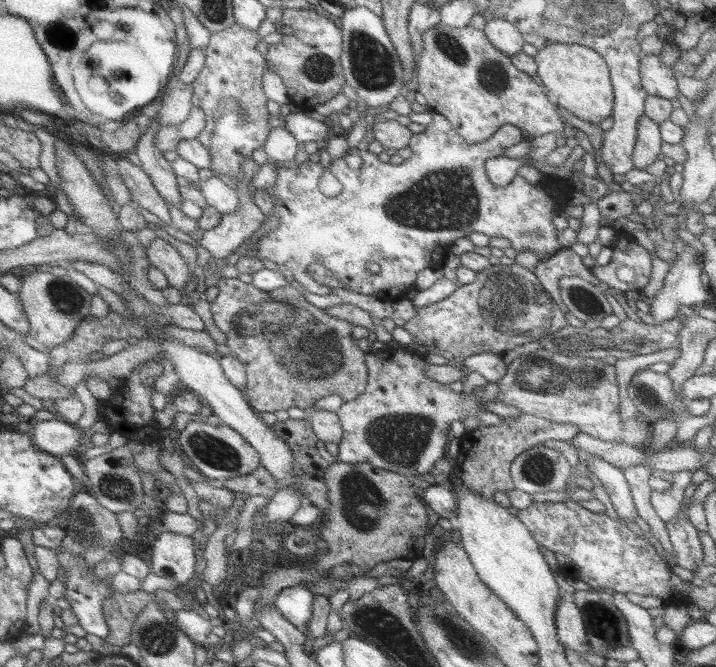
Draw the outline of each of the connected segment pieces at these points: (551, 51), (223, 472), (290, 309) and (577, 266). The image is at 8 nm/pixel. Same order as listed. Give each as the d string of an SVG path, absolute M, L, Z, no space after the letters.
M554 43L542 48L533 58L537 65L537 76L553 104L578 116L580 120L598 126L611 116L614 97L610 74L604 58L598 52L580 44Z
M191 421L178 434L184 452L196 466L196 470L204 474L208 480L216 479L226 482L237 476L252 474L262 464L261 453L241 432L224 424L217 426L208 423Z
M224 277L219 279L218 287L219 295L211 304L215 324L226 334L232 355L246 365L249 383L244 392L259 413L280 412L290 408L308 410L323 396L333 394L340 395L345 402L351 401L366 388L369 375L366 364L367 353L362 351L358 347L357 340L354 340L352 324L332 317L310 303L296 286L288 285L266 292L253 282L243 282L239 277Z
M562 249L549 259L538 260L534 274L551 299L566 313L568 310L562 302L560 279L565 276L577 276L590 284L597 285L599 280L592 274L591 268L584 265L583 258L572 249Z

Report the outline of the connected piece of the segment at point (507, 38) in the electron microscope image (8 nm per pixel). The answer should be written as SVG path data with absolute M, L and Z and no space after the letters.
M493 18L486 21L484 35L500 53L510 58L519 54L525 44L521 32L507 20Z

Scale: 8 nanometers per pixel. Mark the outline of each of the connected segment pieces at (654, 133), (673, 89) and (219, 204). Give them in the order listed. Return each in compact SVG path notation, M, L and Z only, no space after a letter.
M640 116L637 139L632 155L634 169L645 170L644 167L657 160L661 152L663 140L659 132L659 124L654 124L648 116Z
M660 55L641 58L639 74L641 86L649 96L664 97L670 101L678 98L676 78L670 66L660 60Z
M212 177L198 184L198 187L206 196L209 206L217 208L222 214L234 214L242 205L238 190L228 186L228 182L224 182L222 178Z

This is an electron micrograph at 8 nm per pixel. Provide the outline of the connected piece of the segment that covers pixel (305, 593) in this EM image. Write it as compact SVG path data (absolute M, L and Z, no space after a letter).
M299 585L298 587L286 588L274 604L288 620L298 627L300 632L306 633L307 624L313 618L313 602L312 592Z

